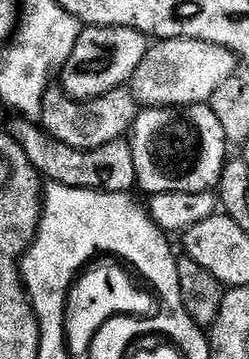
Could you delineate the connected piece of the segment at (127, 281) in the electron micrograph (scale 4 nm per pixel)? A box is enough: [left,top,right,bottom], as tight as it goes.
[58,250,160,342]

